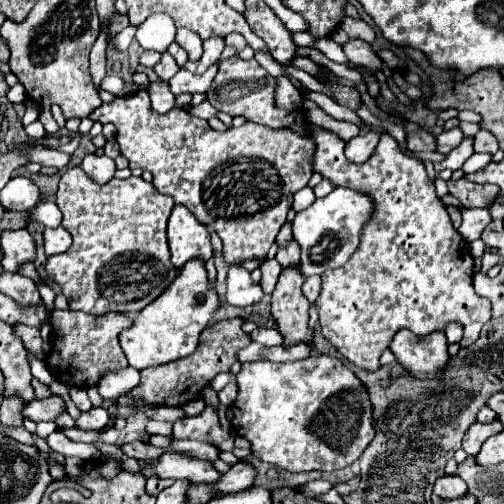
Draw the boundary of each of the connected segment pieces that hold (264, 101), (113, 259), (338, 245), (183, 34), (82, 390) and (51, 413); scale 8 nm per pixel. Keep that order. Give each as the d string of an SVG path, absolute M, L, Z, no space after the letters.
M231 57L231 59L223 59L219 61L219 71L211 83L211 87L207 89L207 101L217 109L223 111L231 117L245 117L247 121L265 125L269 129L293 129L299 137L307 137L311 139L311 131L305 119L305 113L301 107L285 111L279 109L275 103L275 89L277 89L277 79L271 77L255 59L243 61L241 57Z
M73 167L61 177L55 203L63 211L63 227L73 235L73 245L69 247L69 251L49 257L45 267L47 275L63 289L63 295L67 297L71 311L83 311L91 315L103 315L107 311L141 311L145 305L155 301L177 277L177 269L169 261L165 233L167 219L175 203L171 201L171 197L161 195L153 187L153 183L143 181L143 177L129 177L125 181L111 179L109 183L99 185L91 181L81 167Z
M347 187L333 189L327 197L317 199L311 207L299 213L293 221L293 239L301 247L301 263L299 271L309 275L323 275L329 269L337 269L355 253L359 245L359 229L363 229L365 221L369 221L373 205L369 197L363 193L355 193Z
M179 27L177 35L175 35L175 43L179 43L187 51L189 61L197 61L201 57L201 39L195 31Z
M72 386L70 388L70 397L79 410L82 412L92 408L92 404L87 395L87 388L84 386Z
M53 395L53 397L43 399L43 401L39 401L39 399L29 401L23 407L23 419L31 419L35 423L39 423L39 421L55 421L55 417L59 413L63 413L63 411L65 411L63 399Z

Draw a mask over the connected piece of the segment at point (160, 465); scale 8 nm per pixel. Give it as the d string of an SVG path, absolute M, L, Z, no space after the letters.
M163 453L155 465L155 475L159 479L185 479L189 483L199 483L215 481L215 477L219 477L219 471L215 471L209 461L185 455L181 457L177 453Z

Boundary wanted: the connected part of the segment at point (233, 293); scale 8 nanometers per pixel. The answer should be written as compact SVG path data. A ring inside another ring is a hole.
M231 267L227 273L227 303L235 307L249 307L261 301L263 291L243 267Z

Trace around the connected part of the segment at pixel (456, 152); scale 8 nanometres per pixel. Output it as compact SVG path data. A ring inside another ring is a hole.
M463 139L461 145L455 147L453 151L449 151L443 161L435 163L435 173L439 175L443 169L451 169L451 171L461 169L463 163L471 157L471 153L473 153L473 139Z

